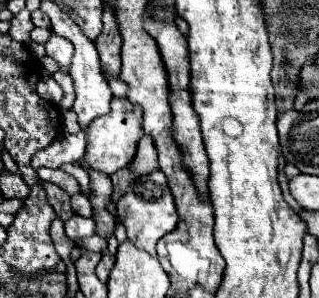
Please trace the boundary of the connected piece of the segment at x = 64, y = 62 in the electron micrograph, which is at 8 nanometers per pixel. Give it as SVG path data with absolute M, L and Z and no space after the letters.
M51 34L49 42L45 44L45 50L47 50L47 56L51 56L61 66L61 72L69 72L71 58L73 58L73 44L69 40L57 34Z

